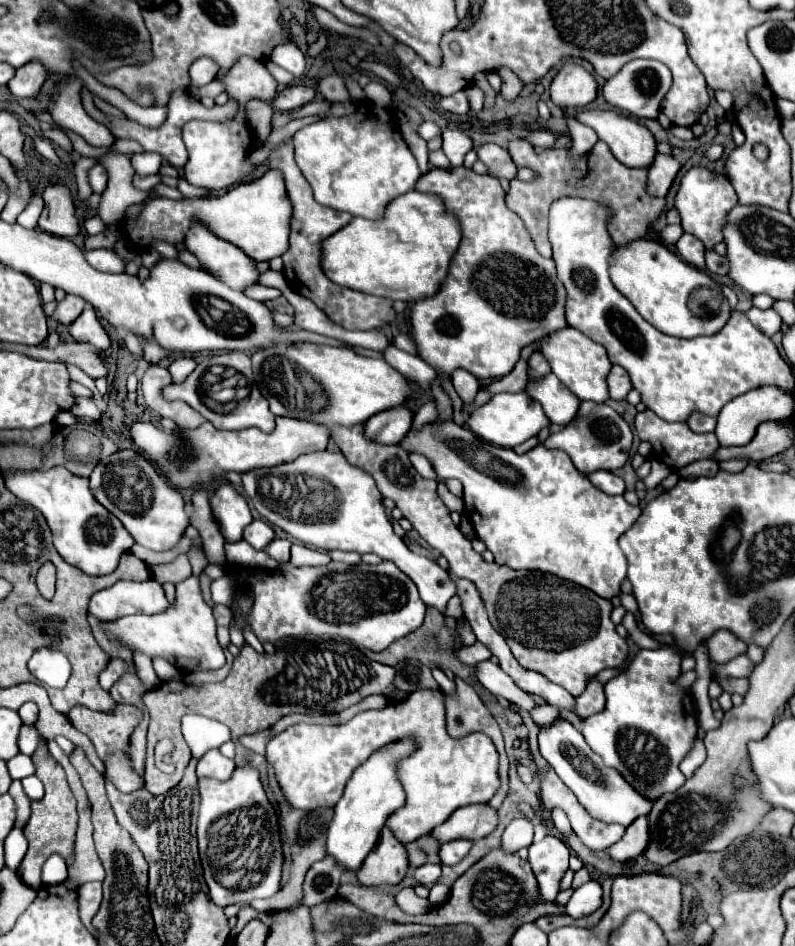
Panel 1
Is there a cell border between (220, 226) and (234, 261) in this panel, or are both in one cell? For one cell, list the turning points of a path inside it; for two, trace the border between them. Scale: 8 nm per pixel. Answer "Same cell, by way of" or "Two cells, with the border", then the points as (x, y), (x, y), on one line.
Two cells, with the border (201, 224), (205, 225), (211, 231), (211, 234), (229, 244), (233, 244), (240, 251), (243, 251), (244, 255), (249, 256), (254, 261)

